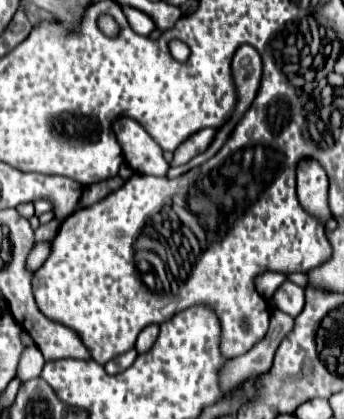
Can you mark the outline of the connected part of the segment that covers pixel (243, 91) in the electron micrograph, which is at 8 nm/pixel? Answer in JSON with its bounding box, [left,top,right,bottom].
[232,46,262,112]

